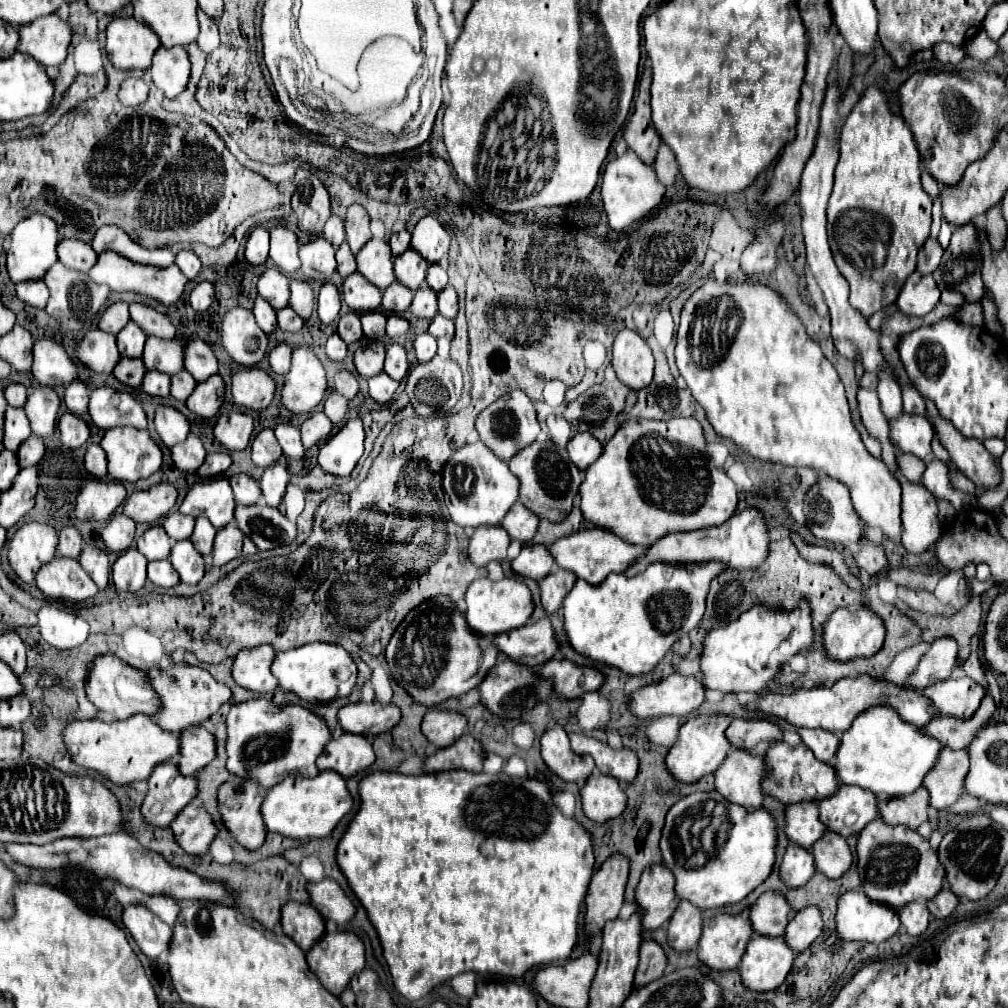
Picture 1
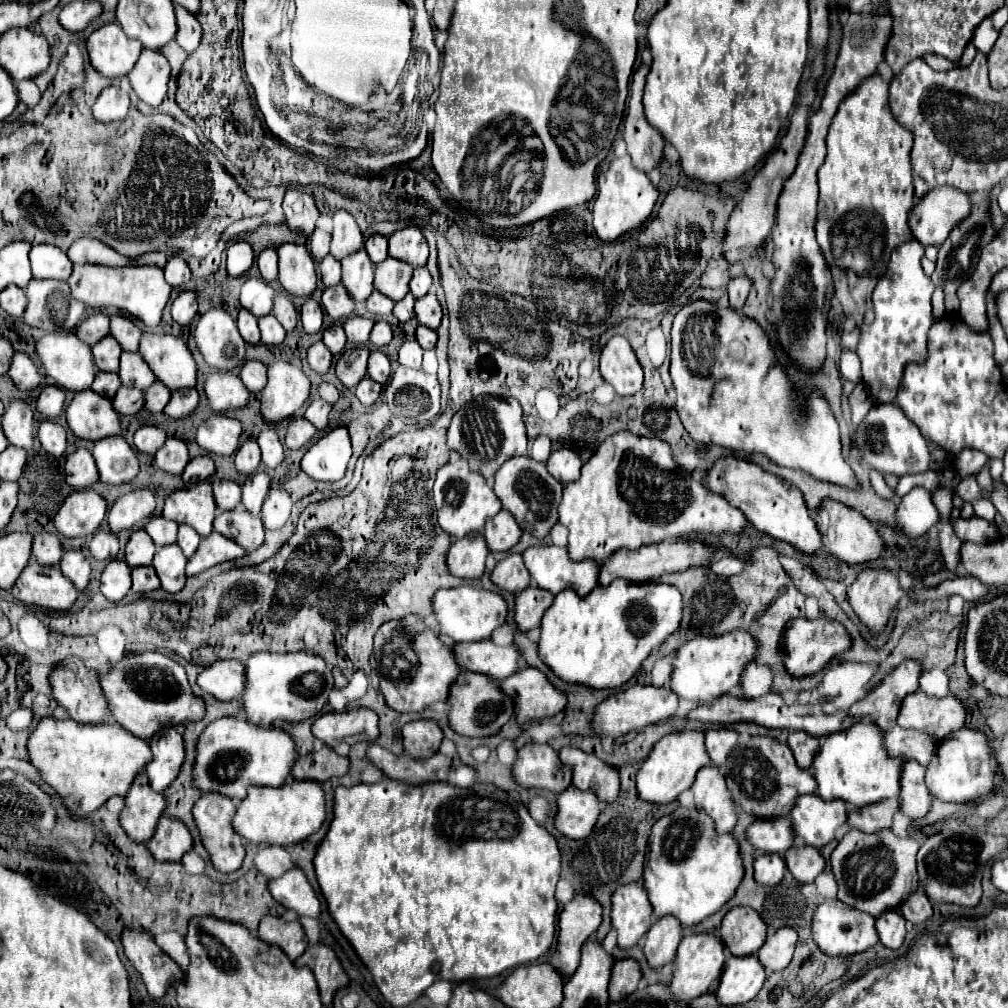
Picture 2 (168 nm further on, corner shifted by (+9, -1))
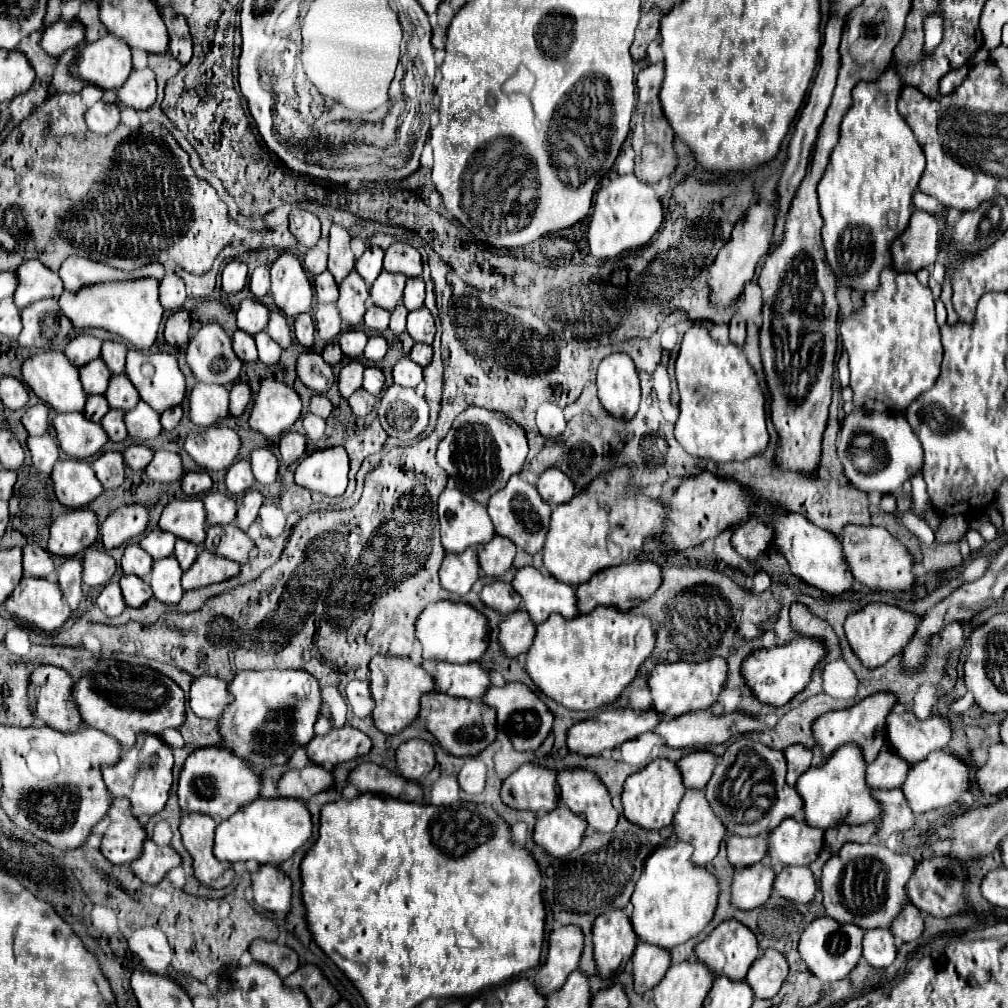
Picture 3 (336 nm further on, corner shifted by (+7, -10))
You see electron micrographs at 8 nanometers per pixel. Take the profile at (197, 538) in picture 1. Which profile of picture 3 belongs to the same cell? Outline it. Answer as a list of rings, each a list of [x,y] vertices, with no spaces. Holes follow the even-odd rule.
[[[177,539],[177,543],[175,543],[175,551],[173,551],[173,557],[179,561],[179,565],[181,565],[183,571],[187,571],[187,567],[191,567],[191,563],[197,559],[197,555],[199,555],[197,545],[187,543],[187,541],[183,541],[183,539]]]

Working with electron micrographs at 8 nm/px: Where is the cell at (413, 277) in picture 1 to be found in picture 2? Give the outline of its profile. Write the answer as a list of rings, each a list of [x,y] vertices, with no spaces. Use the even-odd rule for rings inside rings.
[[[389,256],[377,264],[375,288],[381,290],[381,294],[399,302],[409,292],[411,276],[413,276],[413,268],[409,264],[399,262],[397,258]]]

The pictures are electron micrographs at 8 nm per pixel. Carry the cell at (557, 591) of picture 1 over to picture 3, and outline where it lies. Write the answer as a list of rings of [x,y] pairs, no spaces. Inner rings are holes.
[[[515,611],[499,623],[499,647],[507,657],[519,657],[527,653],[531,647],[531,639],[535,637],[535,625],[523,615],[523,611]]]

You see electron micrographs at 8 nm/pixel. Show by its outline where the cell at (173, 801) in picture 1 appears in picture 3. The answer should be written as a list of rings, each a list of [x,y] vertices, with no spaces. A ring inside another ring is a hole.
[[[113,799],[107,813],[111,825],[101,841],[101,853],[113,865],[129,865],[141,855],[145,841],[145,829],[131,815],[131,803],[127,799]]]

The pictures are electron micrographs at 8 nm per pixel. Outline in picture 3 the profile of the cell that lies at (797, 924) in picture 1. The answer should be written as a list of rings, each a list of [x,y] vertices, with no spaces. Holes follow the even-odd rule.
[[[765,951],[751,965],[745,981],[753,989],[757,999],[771,999],[781,989],[783,979],[787,977],[787,961],[779,951]]]

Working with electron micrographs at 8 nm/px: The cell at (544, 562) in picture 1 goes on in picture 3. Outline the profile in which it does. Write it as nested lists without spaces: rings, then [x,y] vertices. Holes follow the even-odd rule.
[[[493,581],[483,587],[479,597],[481,597],[483,605],[491,607],[493,611],[497,611],[501,615],[509,615],[509,613],[519,611],[519,597],[515,595],[515,591],[511,591],[511,583]]]

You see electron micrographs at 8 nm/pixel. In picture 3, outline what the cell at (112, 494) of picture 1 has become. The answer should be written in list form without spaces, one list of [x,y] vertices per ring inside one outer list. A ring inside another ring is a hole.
[[[73,509],[59,515],[49,531],[47,551],[51,555],[75,557],[97,541],[99,523],[91,509]]]

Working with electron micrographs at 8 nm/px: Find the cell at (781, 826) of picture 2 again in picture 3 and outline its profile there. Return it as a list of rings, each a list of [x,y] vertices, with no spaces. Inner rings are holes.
[[[729,837],[727,859],[733,867],[747,867],[759,863],[767,851],[767,837]]]

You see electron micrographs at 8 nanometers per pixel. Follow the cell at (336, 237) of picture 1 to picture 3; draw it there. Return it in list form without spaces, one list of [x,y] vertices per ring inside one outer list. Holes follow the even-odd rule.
[[[319,247],[307,249],[303,251],[303,267],[311,273],[311,275],[319,275],[327,269],[327,253],[321,251]]]

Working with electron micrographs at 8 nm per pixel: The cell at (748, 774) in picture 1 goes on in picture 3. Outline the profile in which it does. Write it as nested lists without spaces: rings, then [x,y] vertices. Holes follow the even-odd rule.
[[[685,791],[673,817],[673,829],[679,841],[687,841],[695,847],[691,861],[699,867],[717,855],[725,835],[725,827],[715,819],[711,807],[707,807],[703,791]]]

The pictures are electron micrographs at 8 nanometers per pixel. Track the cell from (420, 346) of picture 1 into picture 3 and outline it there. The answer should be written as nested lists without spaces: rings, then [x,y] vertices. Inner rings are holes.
[[[403,357],[393,367],[393,381],[401,387],[417,387],[423,381],[423,369],[417,363],[411,363],[409,357]]]

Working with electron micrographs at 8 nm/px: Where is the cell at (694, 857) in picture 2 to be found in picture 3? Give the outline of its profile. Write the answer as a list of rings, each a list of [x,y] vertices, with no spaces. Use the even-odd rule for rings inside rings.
[[[665,841],[647,859],[643,875],[635,883],[635,891],[631,895],[631,925],[641,941],[673,949],[675,945],[699,935],[713,919],[719,887],[705,867],[695,867],[691,863],[693,851],[690,843]]]

